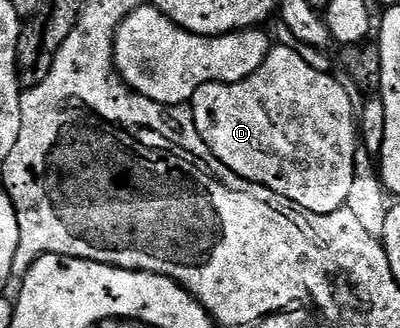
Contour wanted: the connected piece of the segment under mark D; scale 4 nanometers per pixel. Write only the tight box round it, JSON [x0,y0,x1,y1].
[190,46,358,215]

